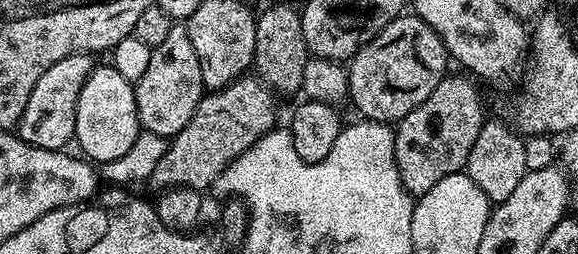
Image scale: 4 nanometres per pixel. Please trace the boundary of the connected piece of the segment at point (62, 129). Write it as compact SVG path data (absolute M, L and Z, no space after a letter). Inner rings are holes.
M89 54L64 56L64 60L52 64L52 68L48 68L48 72L44 72L44 76L36 80L36 88L32 88L32 96L28 96L24 116L20 116L16 127L18 137L36 148L66 150L74 142L76 104L80 100L80 88L84 88L95 65L95 59Z

